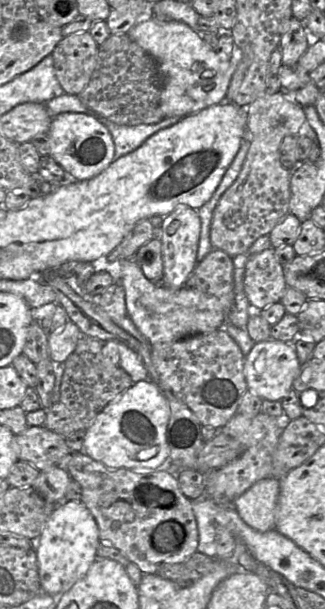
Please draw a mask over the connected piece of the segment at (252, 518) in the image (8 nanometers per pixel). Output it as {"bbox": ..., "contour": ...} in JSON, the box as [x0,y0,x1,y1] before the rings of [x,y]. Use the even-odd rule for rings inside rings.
{"bbox":[233,478,279,532],"contour":[[[265,478],[254,483],[233,503],[239,517],[251,528],[266,532],[275,529],[279,480]]]}

